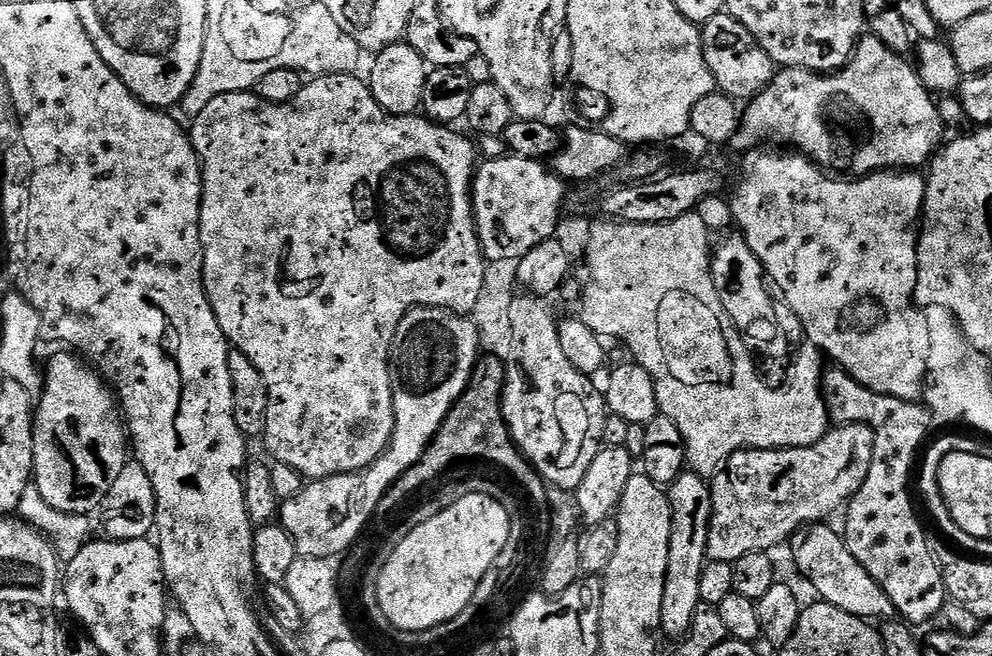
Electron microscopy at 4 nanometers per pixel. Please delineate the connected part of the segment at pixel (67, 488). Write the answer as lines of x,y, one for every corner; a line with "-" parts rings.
62,350
45,371
45,392
33,415
33,481
49,506
70,515
91,515
103,505
130,458
130,440
120,408
103,377
73,353

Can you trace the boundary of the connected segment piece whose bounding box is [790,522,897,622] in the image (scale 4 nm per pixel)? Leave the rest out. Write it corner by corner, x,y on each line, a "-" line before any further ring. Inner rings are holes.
827,523
810,524
800,529
790,541
792,560
796,568
812,583
819,599
826,604
838,606
838,610
846,610
846,614
854,614
869,622
887,622
897,615
896,607
890,602
886,590
866,574
866,570
850,554
848,543
839,531
827,528

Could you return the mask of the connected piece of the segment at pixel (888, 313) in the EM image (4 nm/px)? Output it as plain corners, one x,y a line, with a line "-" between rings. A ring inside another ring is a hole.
748,150
743,153
744,161
740,164
740,181
736,184
736,193
730,196
730,203
732,206
732,218
735,227
738,229
739,235
744,237
744,241
750,246
750,250
754,250
754,254
758,258
758,262
764,267
767,279
774,285
776,283
775,291
781,292
784,295
784,300
788,303
788,308
794,315
800,319
800,324
804,327
807,343
812,344
820,349
821,353
829,361
835,362
839,367
843,368
848,375
858,381
862,386
866,386
870,390
874,390
878,394
886,394
893,396
899,400
914,400
919,401
922,393
926,388
926,381
928,380
928,359
930,358
930,329
928,328
928,318
923,311
916,309
916,283
922,280
920,271
918,270
918,250
916,249
916,242
918,239
917,228
922,220
922,213
924,210
924,185
926,183
925,177
916,170
885,170
882,172
871,172
868,176
858,176
855,178
837,178
835,175
829,174
825,169
821,168
819,164
812,163
807,156
795,150
780,150
784,152
760,152
764,150

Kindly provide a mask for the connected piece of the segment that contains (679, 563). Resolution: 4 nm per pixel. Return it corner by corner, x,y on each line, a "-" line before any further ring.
685,470
667,489
668,501
672,503
670,526
670,554
666,558
666,586
662,590
661,633
672,640
680,640
692,628
696,611
702,608
698,594
702,570
708,563
708,543
712,522
712,489
709,481

